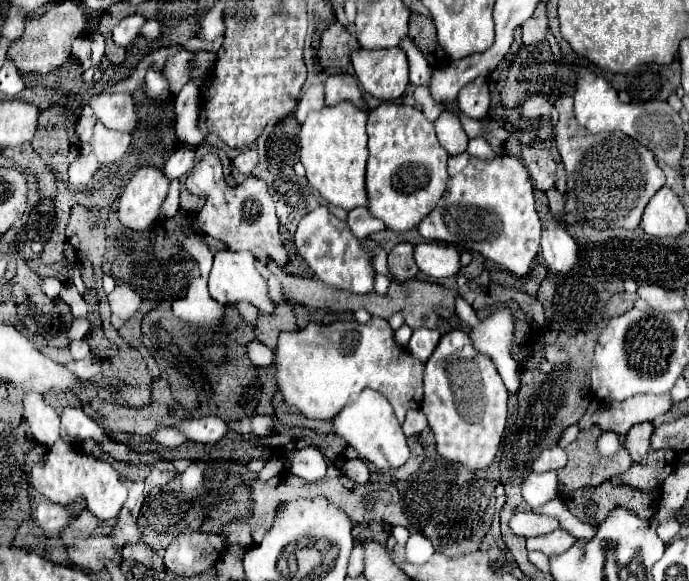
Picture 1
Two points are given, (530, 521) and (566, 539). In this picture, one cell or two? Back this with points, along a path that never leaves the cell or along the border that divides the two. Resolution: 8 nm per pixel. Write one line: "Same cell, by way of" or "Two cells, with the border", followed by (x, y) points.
Two cells, with the border (526, 539), (531, 537), (545, 536), (546, 534), (551, 534), (552, 532), (555, 532), (557, 529), (559, 529)

